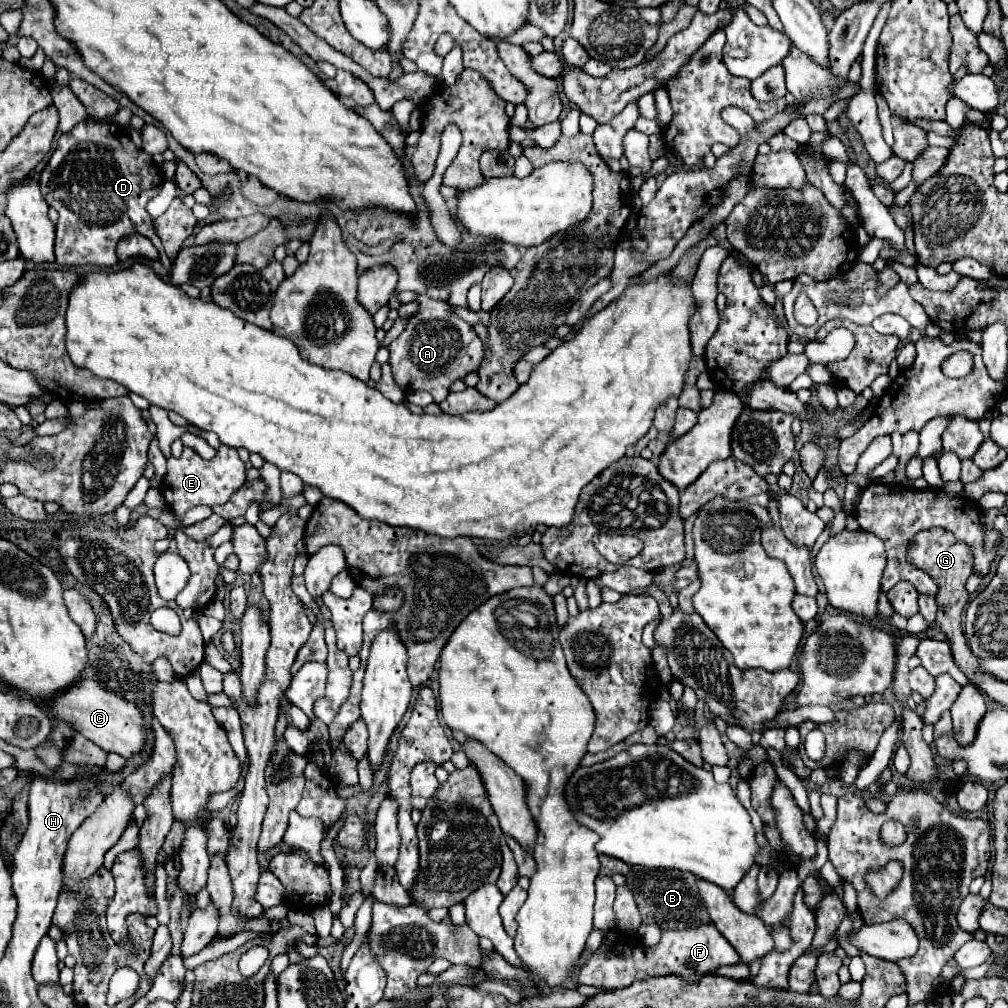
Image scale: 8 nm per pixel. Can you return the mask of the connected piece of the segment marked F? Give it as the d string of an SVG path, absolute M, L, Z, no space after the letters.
M610 877L596 879L596 903L594 903L594 927L604 931L604 943L610 947L608 953L594 953L586 965L580 969L578 983L592 985L598 989L620 989L622 985L630 985L640 979L660 977L660 975L682 975L690 983L698 981L702 975L712 973L718 965L738 965L740 957L732 951L730 943L716 931L714 923L702 923L698 927L690 927L684 931L664 931L662 939L654 947L644 947L638 937L624 937L616 931L614 923L614 891L616 885Z

